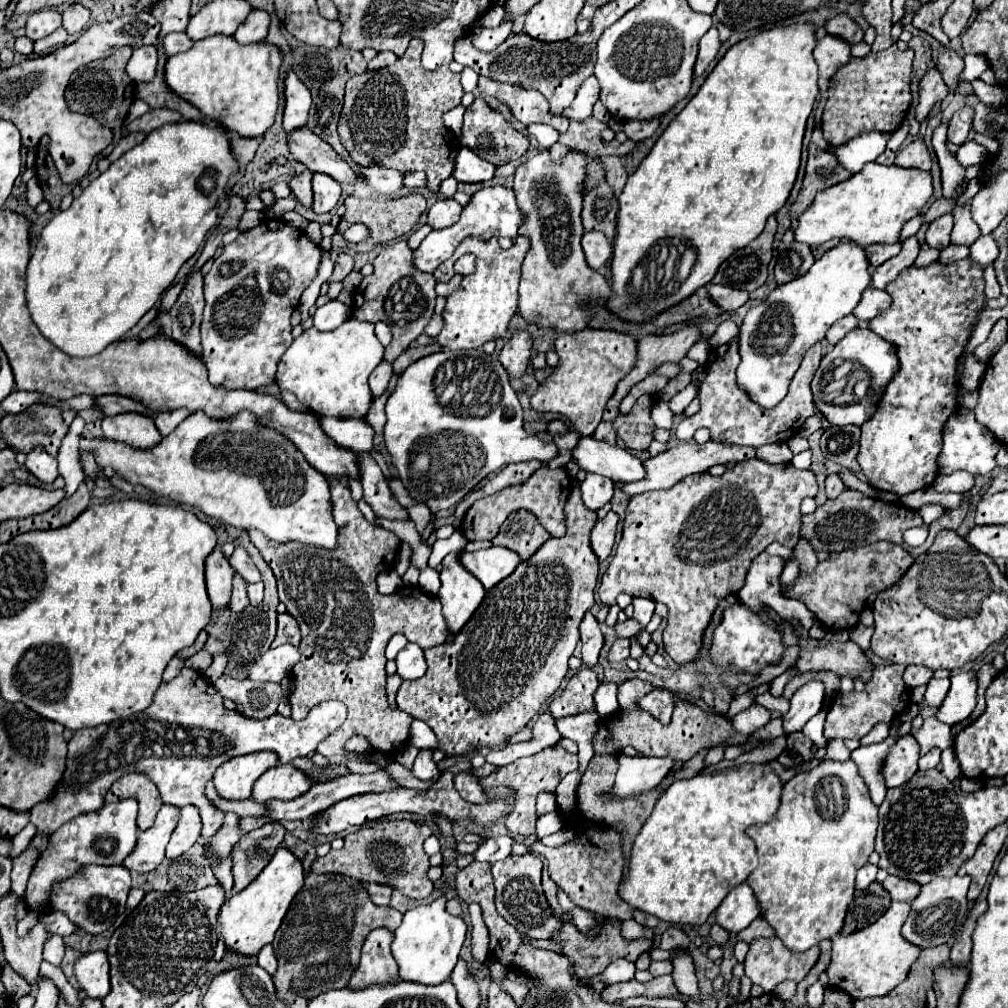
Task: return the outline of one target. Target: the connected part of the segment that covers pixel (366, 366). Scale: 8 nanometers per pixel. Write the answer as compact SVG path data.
M348 319L346 325L334 331L304 331L278 363L276 383L292 391L298 401L320 417L364 418L372 405L372 391L368 385L370 373L382 361L385 348L374 335L374 323Z

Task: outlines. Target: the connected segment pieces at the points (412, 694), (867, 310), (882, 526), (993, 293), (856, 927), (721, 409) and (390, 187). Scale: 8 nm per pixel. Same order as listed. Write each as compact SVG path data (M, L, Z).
M578 487L570 491L564 515L568 533L560 539L548 539L532 557L522 561L502 585L488 589L480 607L452 641L424 649L428 663L426 675L420 677L420 681L404 681L396 693L398 709L424 721L434 731L440 749L448 755L464 755L480 747L502 745L506 737L520 731L538 715L538 709L558 691L568 671L568 659L580 639L578 625L584 613L594 605L598 557L590 547L590 531L596 523L596 513L582 505Z
M866 287L866 293L862 295L862 301L854 309L854 317L858 317L860 321L870 321L878 313L882 313L890 303L892 303L892 299L890 299L890 295L886 295L886 291Z
M846 489L842 491L842 495L838 495L836 499L828 499L822 507L818 507L812 515L802 515L802 529L800 529L800 535L806 537L814 551L826 551L826 553L840 553L844 549L852 549L852 547L860 547L860 545L868 545L868 543L876 543L876 541L890 541L890 543L896 543L900 547L904 547L910 555L918 557L922 553L928 551L928 547L932 545L934 537L938 535L938 531L942 529L958 529L960 523L964 521L966 517L966 511L970 507L970 501L972 501L972 495L970 493L964 493L962 495L962 505L958 509L948 509L940 519L936 519L932 525L930 525L930 535L928 535L928 541L922 545L922 547L908 547L902 539L904 531L910 529L910 527L918 527L922 525L922 517L918 515L918 511L914 509L908 509L904 505L886 505L882 503L880 499L874 499L874 497L866 497L864 493L860 491L852 491L852 489Z
M986 267L984 279L986 279L986 297L988 299L998 299L1000 297L1000 285L998 285L998 281L994 277L994 269L992 267Z
M872 883L864 891L858 889L848 907L844 927L840 933L850 935L854 931L860 931L860 929L872 925L882 913L888 911L888 907L890 907L890 895L880 883Z
M732 339L730 343L714 349L708 357L708 377L702 383L702 393L700 393L700 403L702 409L692 415L682 419L682 423L676 427L676 437L680 441L690 441L694 431L700 427L710 429L712 439L718 443L730 443L730 445L748 445L748 447L760 447L766 443L784 443L790 441L800 433L802 423L814 413L812 407L812 391L810 391L810 381L820 365L822 359L822 345L816 343L810 347L802 359L800 369L796 371L788 395L772 409L762 409L754 401L748 399L748 395L738 389L736 385L736 367L738 367L738 341Z
M360 167L358 173L366 179L366 183L380 195L390 195L402 189L404 173L384 167Z

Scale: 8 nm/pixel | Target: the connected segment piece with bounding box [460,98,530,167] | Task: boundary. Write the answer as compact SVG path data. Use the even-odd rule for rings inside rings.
M475 98L473 103L466 109L462 125L462 133L460 133L460 143L468 149L472 149L478 157L482 157L484 161L492 163L494 167L500 167L508 161L514 161L518 157L522 157L528 147L530 141L526 135L522 135L520 131L516 131L504 117L502 113L494 111L492 107L481 98Z

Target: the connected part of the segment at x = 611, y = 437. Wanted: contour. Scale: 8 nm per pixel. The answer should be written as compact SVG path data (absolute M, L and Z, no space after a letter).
M602 421L602 423L598 425L594 437L596 437L596 439L602 439L602 441L608 441L608 443L612 443L612 445L616 443L616 433L614 433L610 421Z

